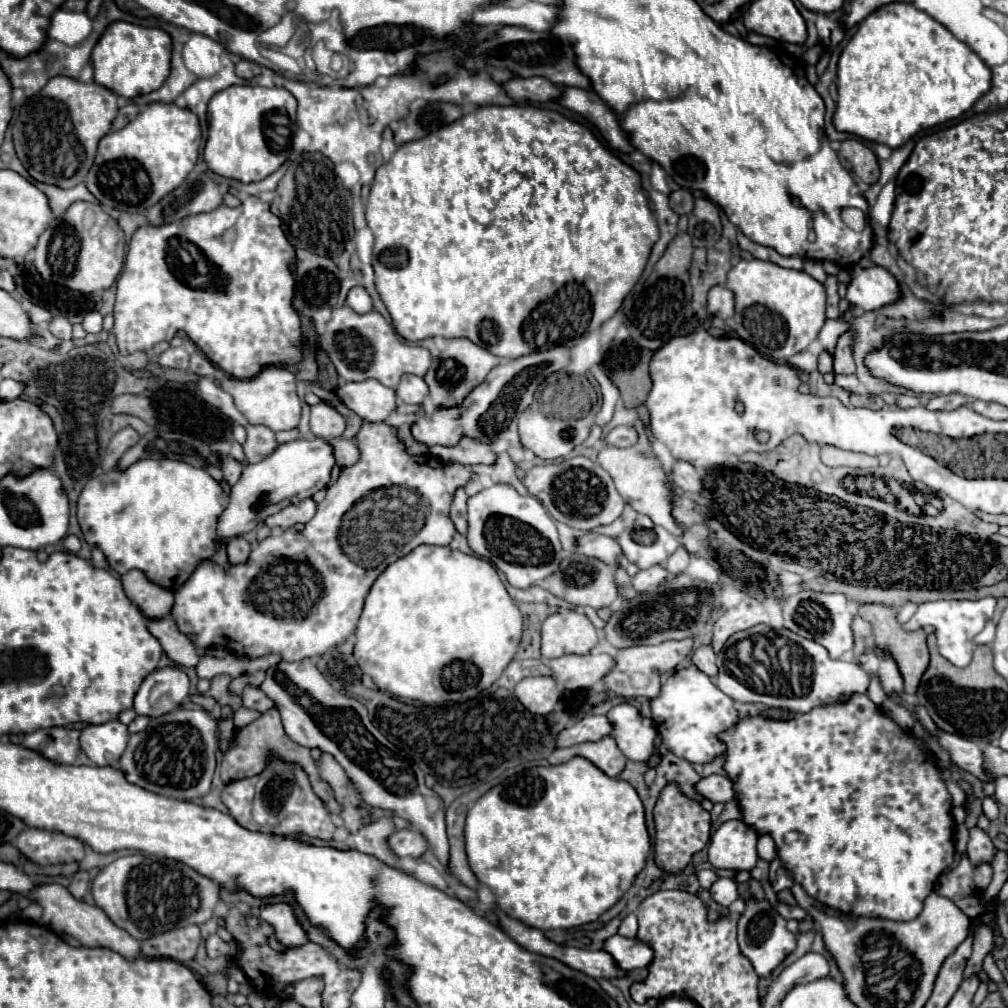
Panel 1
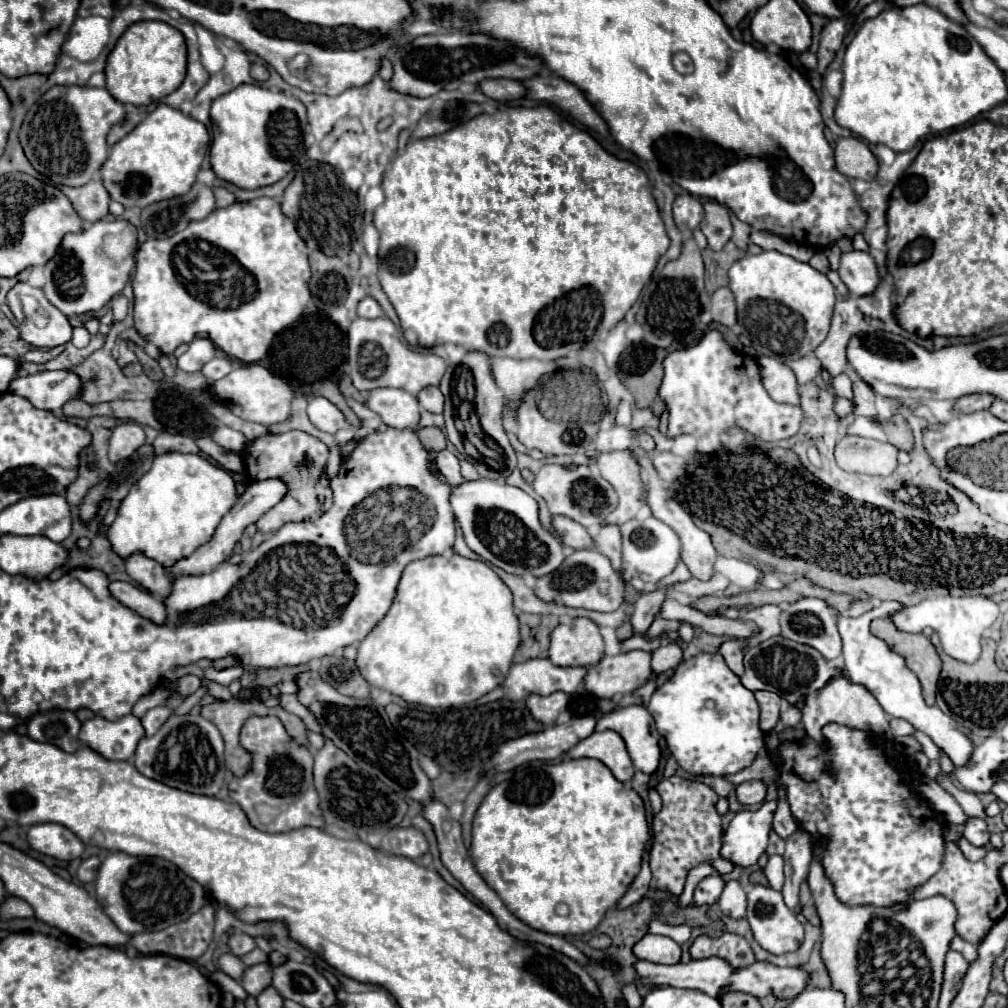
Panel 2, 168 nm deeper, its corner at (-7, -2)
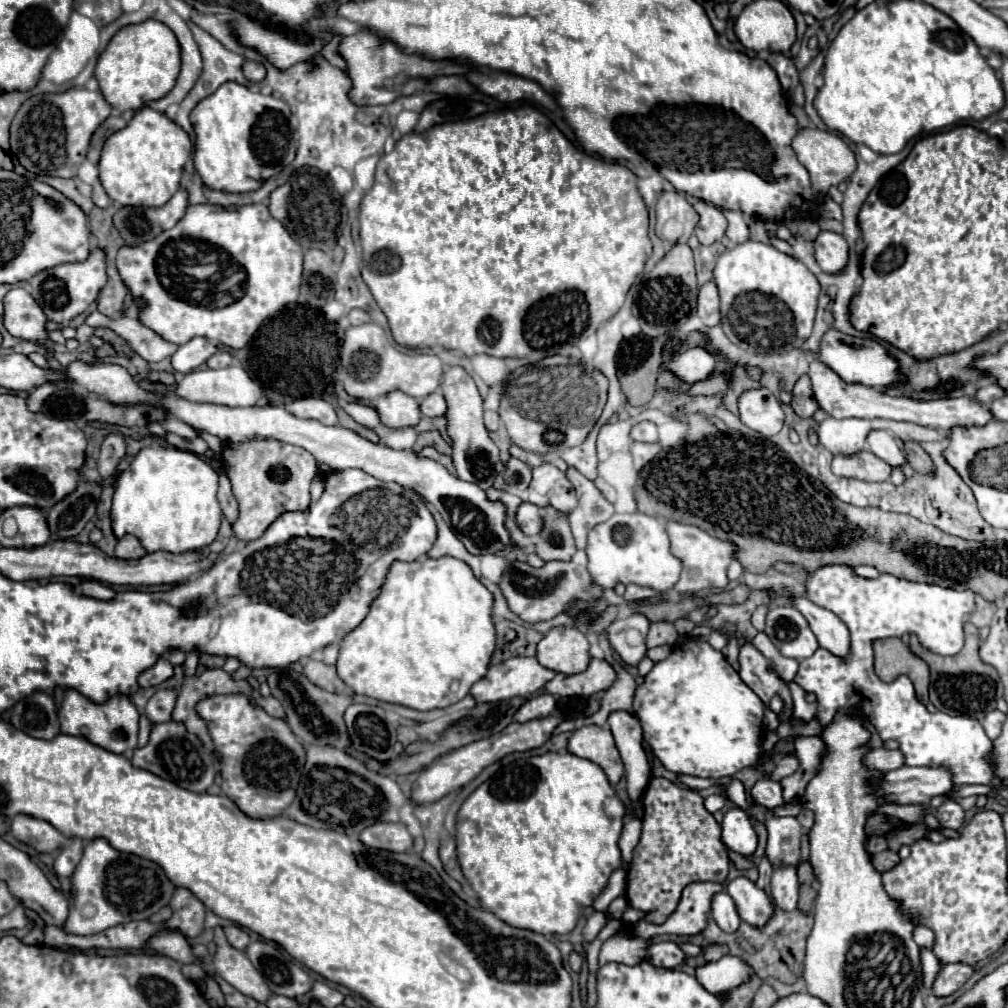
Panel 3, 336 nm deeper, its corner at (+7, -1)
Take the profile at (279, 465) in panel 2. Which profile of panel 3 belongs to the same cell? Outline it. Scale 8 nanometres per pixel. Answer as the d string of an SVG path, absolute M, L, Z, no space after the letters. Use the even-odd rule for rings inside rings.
M252 440L252 442L242 442L242 444L224 444L222 460L224 460L226 474L232 480L232 492L238 500L238 518L232 524L234 536L238 540L244 540L244 542L256 540L266 532L266 528L280 514L288 510L306 510L310 506L310 482L318 474L318 464L314 456L310 456L310 452L306 452L304 448L284 444L278 440Z

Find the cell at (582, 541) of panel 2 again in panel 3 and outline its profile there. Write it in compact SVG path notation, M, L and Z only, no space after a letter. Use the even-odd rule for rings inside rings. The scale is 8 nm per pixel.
M522 502L516 510L516 524L518 528L526 534L526 536L536 536L542 526L544 526L544 520L542 520L542 512L536 504L530 504L530 502Z

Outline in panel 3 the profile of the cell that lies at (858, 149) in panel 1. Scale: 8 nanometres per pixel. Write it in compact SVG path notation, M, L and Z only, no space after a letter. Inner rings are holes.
M802 128L792 140L792 148L794 148L800 164L810 174L812 190L816 194L820 194L820 196L824 196L832 186L838 186L840 182L844 182L856 170L856 156L854 156L854 152L834 132L826 132L826 130L818 130L818 128Z

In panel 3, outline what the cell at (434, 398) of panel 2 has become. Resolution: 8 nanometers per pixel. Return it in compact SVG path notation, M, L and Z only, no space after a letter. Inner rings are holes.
M434 392L434 394L426 396L420 402L420 410L422 410L424 416L430 416L430 418L444 416L446 414L446 400L442 400L442 394L440 392Z

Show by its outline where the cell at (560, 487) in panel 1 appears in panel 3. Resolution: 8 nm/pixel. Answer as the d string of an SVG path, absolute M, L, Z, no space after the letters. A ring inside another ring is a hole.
M544 462L532 470L534 478L528 488L528 502L536 506L554 506L560 512L570 512L576 506L574 486L556 466Z

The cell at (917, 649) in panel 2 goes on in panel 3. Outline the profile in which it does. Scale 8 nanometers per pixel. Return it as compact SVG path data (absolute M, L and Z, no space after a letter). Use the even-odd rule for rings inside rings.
M900 638L874 642L874 668L878 678L884 682L894 682L902 674L908 676L916 688L918 700L928 704L928 664L922 658L914 656Z

